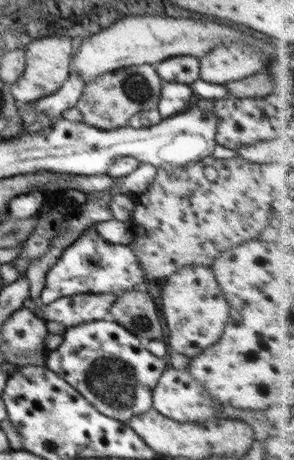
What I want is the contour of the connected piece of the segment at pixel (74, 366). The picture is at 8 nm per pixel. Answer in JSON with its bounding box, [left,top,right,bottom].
[45,318,167,423]

